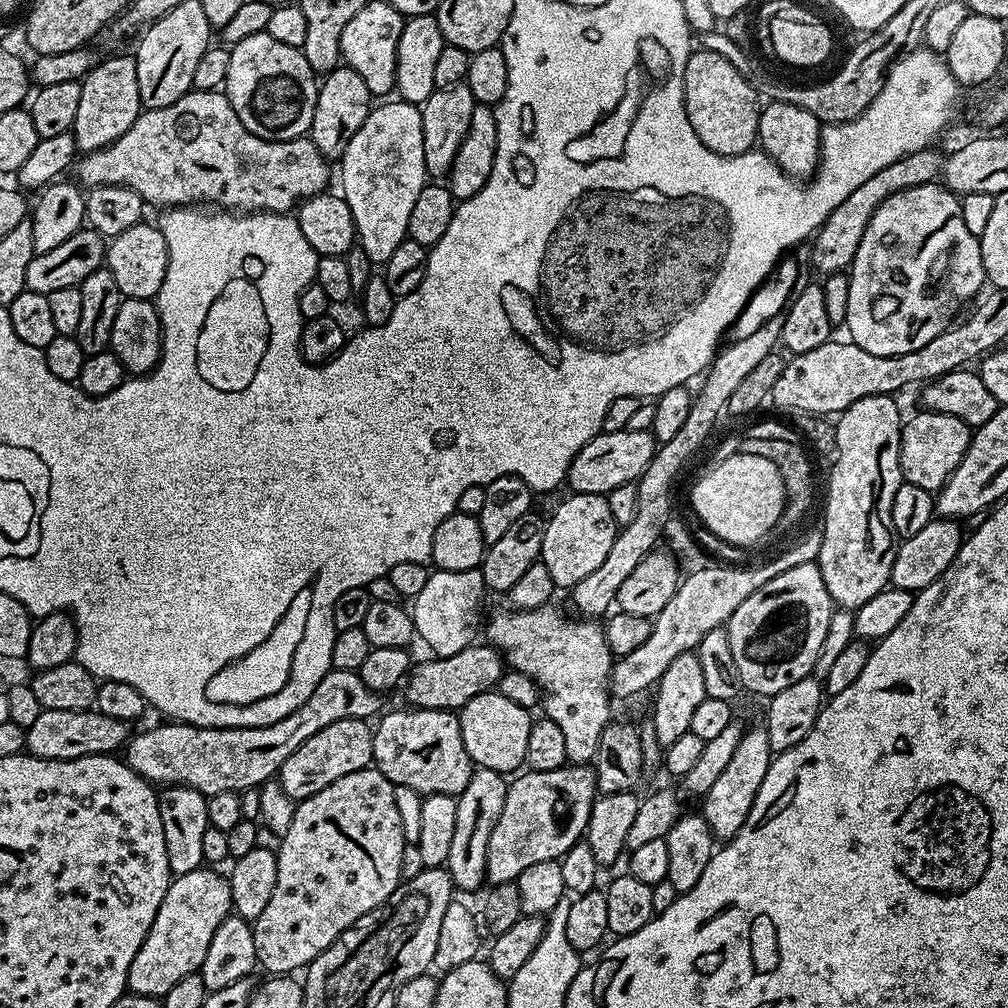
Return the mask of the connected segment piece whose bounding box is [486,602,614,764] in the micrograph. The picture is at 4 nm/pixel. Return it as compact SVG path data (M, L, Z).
M549 602L540 608L494 613L488 620L486 640L503 656L505 665L511 671L526 674L540 689L542 708L544 704L543 715L554 721L562 729L562 734L566 734L568 760L572 764L588 764L595 761L602 730L613 719L614 700L610 695L610 681L614 657L606 642L603 627L595 619L567 616L562 609L555 608L554 605L555 603Z

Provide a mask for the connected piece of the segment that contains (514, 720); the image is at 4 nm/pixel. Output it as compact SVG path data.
M493 690L479 692L470 698L470 702L459 709L458 715L462 742L473 765L512 774L524 764L526 745L534 723L533 713L529 709L518 706L518 702L510 702L510 698L506 698L499 690Z

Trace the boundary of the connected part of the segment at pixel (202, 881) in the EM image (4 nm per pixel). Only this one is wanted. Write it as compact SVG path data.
M201 866L169 883L166 898L162 898L162 906L158 906L158 914L154 914L154 922L138 954L134 954L134 962L130 962L127 991L163 998L186 975L199 973L214 930L218 930L233 911L228 877L216 872L211 867Z

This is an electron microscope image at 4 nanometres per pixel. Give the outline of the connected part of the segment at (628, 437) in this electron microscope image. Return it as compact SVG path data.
M624 428L621 432L606 432L601 430L597 436L590 438L568 467L566 484L572 492L582 494L598 494L603 496L614 491L618 486L639 481L640 476L648 468L648 463L656 456L658 441L651 431L630 430Z

